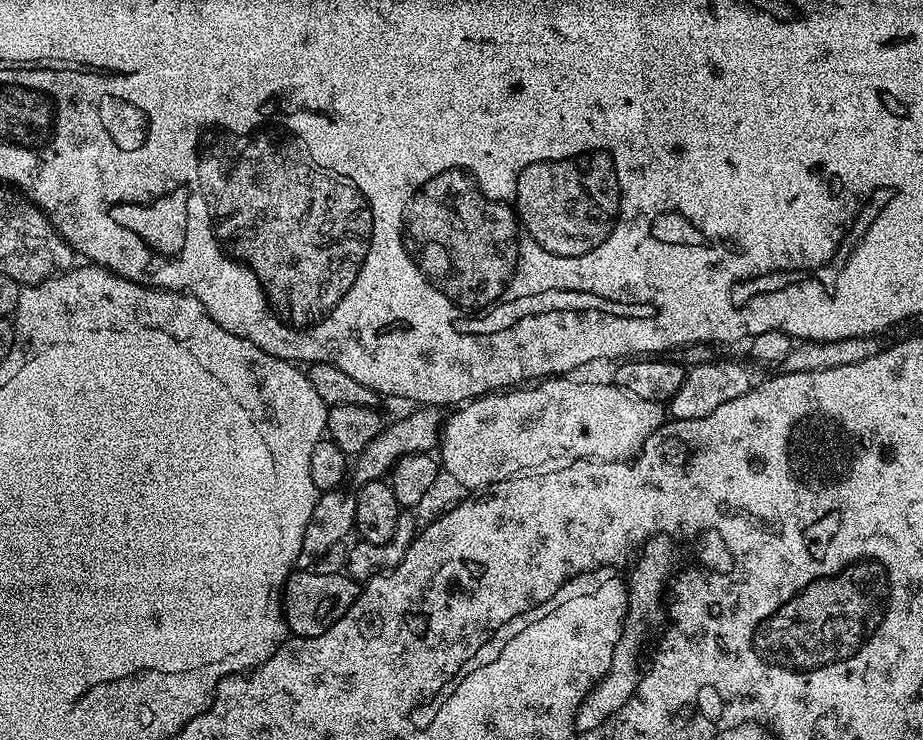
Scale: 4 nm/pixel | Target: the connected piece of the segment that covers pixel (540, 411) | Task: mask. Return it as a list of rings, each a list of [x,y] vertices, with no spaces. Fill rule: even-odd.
[[[545,378],[531,386],[517,386],[499,394],[477,396],[455,409],[452,417],[445,419],[440,433],[438,460],[445,473],[449,472],[468,490],[483,490],[512,476],[523,476],[547,469],[557,462],[581,460],[623,460],[635,457],[644,443],[665,423],[666,408],[661,401],[638,398],[619,388],[615,382],[608,384],[583,384],[576,378]]]

